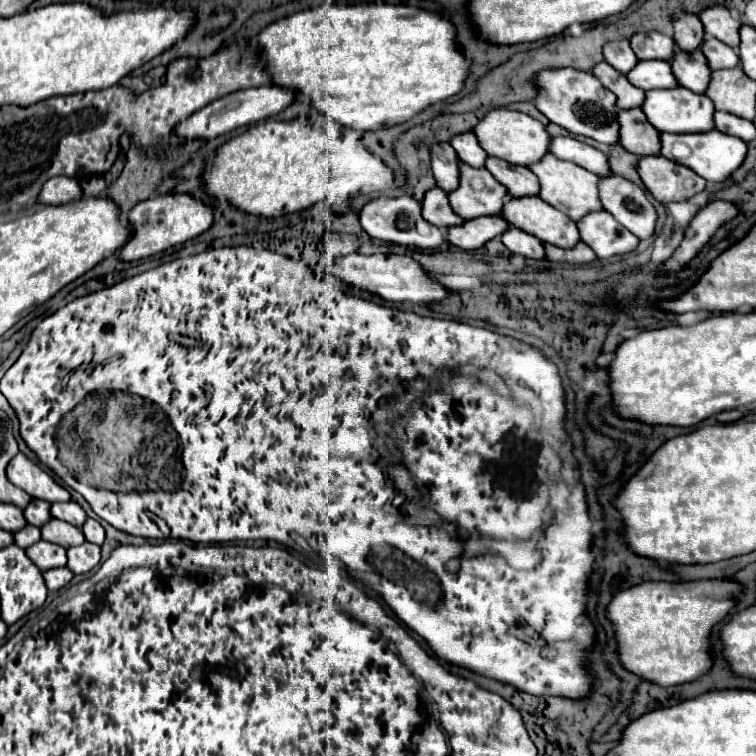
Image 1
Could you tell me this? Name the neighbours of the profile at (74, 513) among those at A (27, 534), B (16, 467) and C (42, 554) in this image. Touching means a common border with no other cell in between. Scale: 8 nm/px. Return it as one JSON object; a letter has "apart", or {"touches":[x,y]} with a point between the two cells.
{"A":"apart","B":{"touches":[61,502]},"C":"apart"}

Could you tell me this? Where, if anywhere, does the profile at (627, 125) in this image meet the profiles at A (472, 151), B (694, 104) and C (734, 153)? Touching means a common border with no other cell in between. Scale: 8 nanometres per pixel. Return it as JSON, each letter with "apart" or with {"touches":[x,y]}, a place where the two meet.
{"A":"apart","B":{"touches":[648,120]},"C":{"touches":[659,143]}}

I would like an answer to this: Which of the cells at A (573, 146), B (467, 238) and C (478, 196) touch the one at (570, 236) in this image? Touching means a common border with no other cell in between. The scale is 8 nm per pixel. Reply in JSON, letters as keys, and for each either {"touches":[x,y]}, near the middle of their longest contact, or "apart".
{"A":"apart","B":{"touches":[505,219]},"C":{"touches":[504,205]}}

